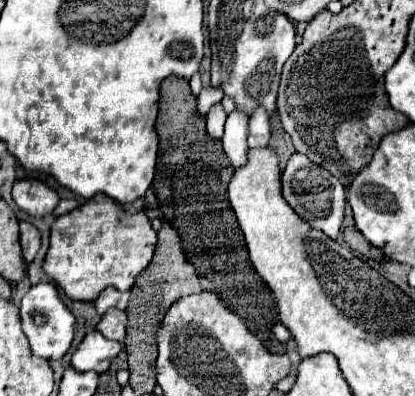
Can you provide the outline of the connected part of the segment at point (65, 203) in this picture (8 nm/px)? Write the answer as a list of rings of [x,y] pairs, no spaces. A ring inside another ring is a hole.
[[[78,198],[78,200],[60,200],[58,202],[58,206],[54,208],[54,212],[52,212],[52,216],[60,216],[60,214],[66,214],[66,212],[70,212],[72,208],[76,208],[76,206],[80,206],[80,202],[84,202],[82,198]]]

